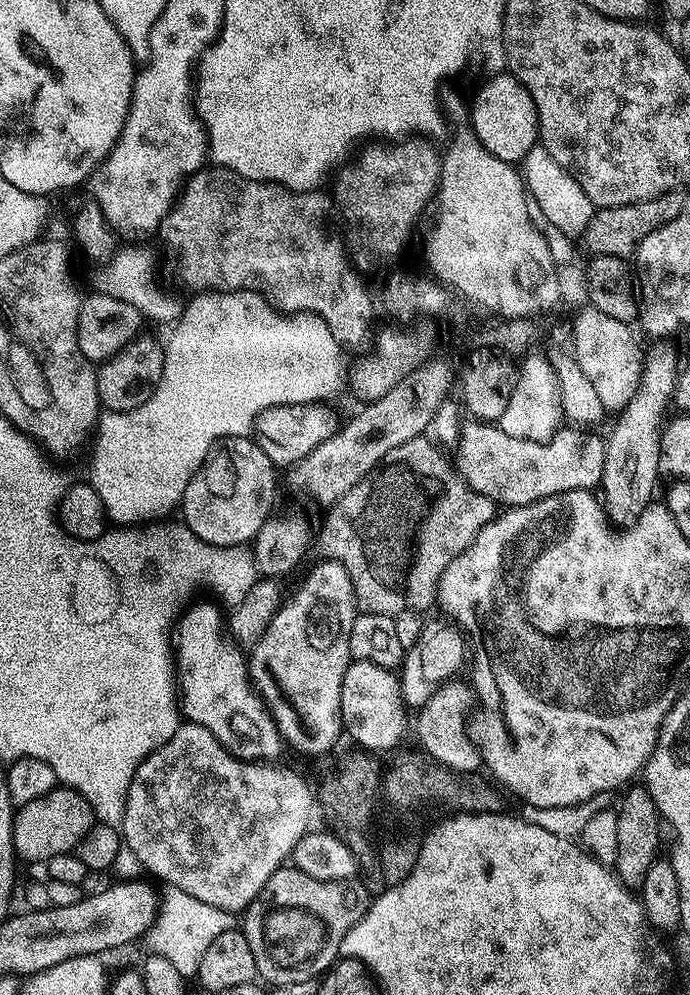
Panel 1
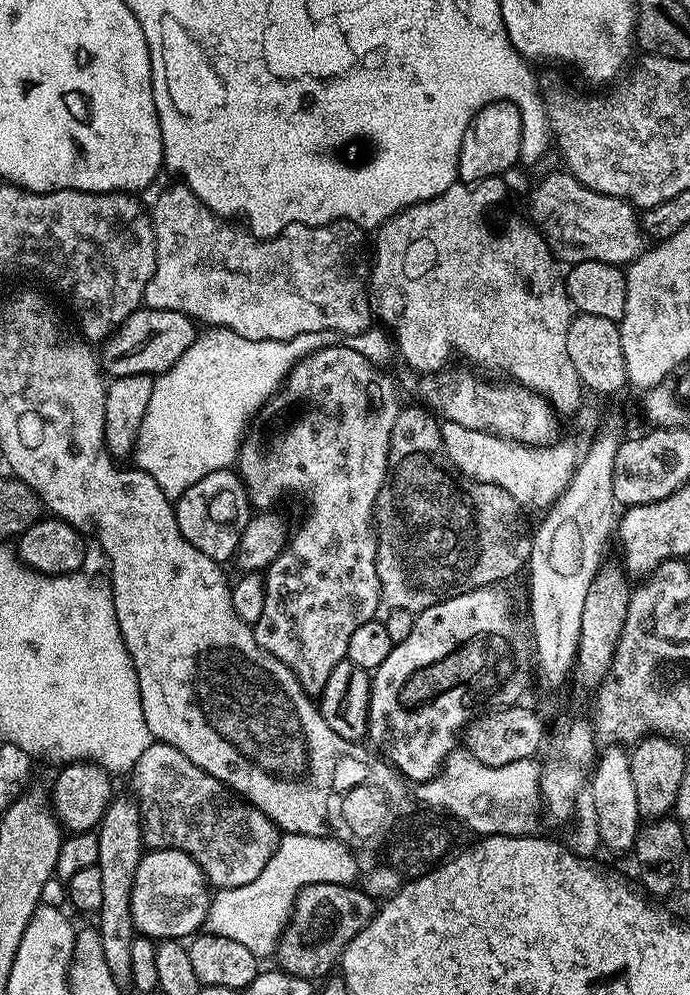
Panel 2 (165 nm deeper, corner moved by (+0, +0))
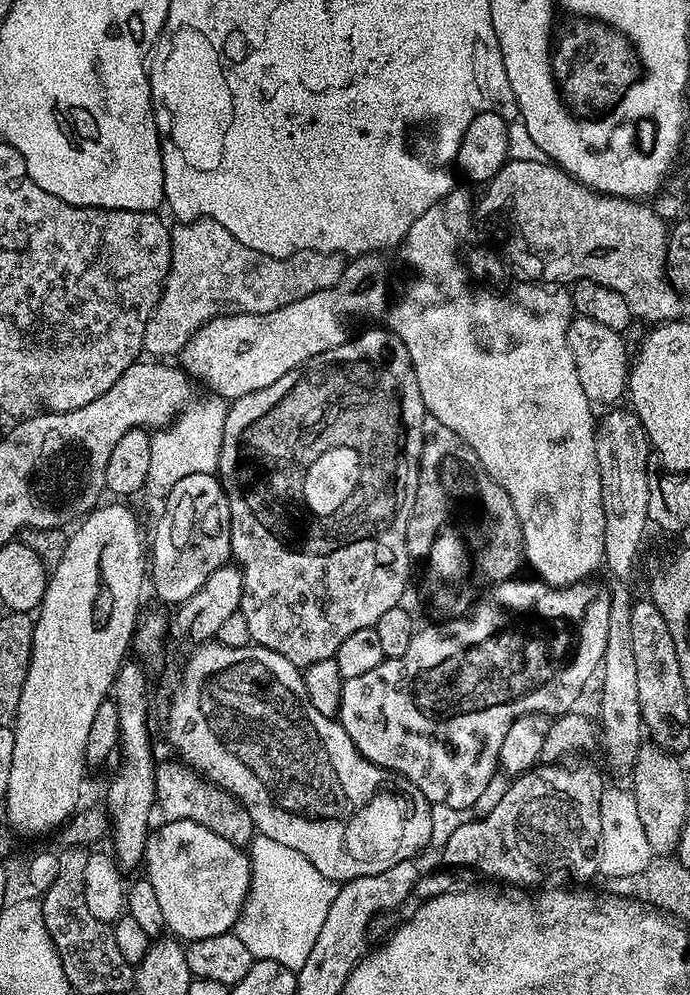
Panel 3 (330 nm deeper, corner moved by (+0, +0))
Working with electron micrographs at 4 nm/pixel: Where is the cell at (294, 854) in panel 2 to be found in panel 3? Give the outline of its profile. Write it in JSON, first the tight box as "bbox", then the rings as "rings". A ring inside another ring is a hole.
{"bbox":[235,835,337,970],"rings":[[[253,835],[250,845],[252,861],[252,881],[248,887],[248,896],[244,900],[244,908],[236,920],[235,933],[242,938],[245,946],[250,946],[253,961],[269,960],[282,962],[282,966],[293,970],[306,963],[310,950],[314,950],[314,941],[326,922],[326,914],[330,914],[330,906],[336,897],[337,885],[328,880],[298,850],[290,850],[290,846],[282,846],[282,842],[274,842],[274,838]]]}

